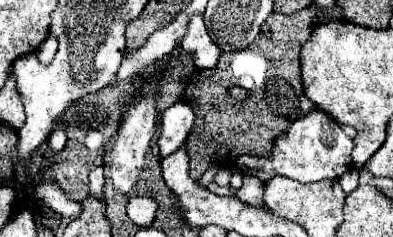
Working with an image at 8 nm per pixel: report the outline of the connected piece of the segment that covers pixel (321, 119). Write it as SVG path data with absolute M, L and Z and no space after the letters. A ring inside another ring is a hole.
M315 110L313 114L307 114L291 124L287 134L283 134L283 138L277 140L277 148L273 148L269 158L243 156L237 160L237 170L255 174L263 182L267 182L277 174L301 182L339 178L343 172L351 170L351 150L353 150L353 140L341 132L339 124L333 118L329 118L325 112Z

